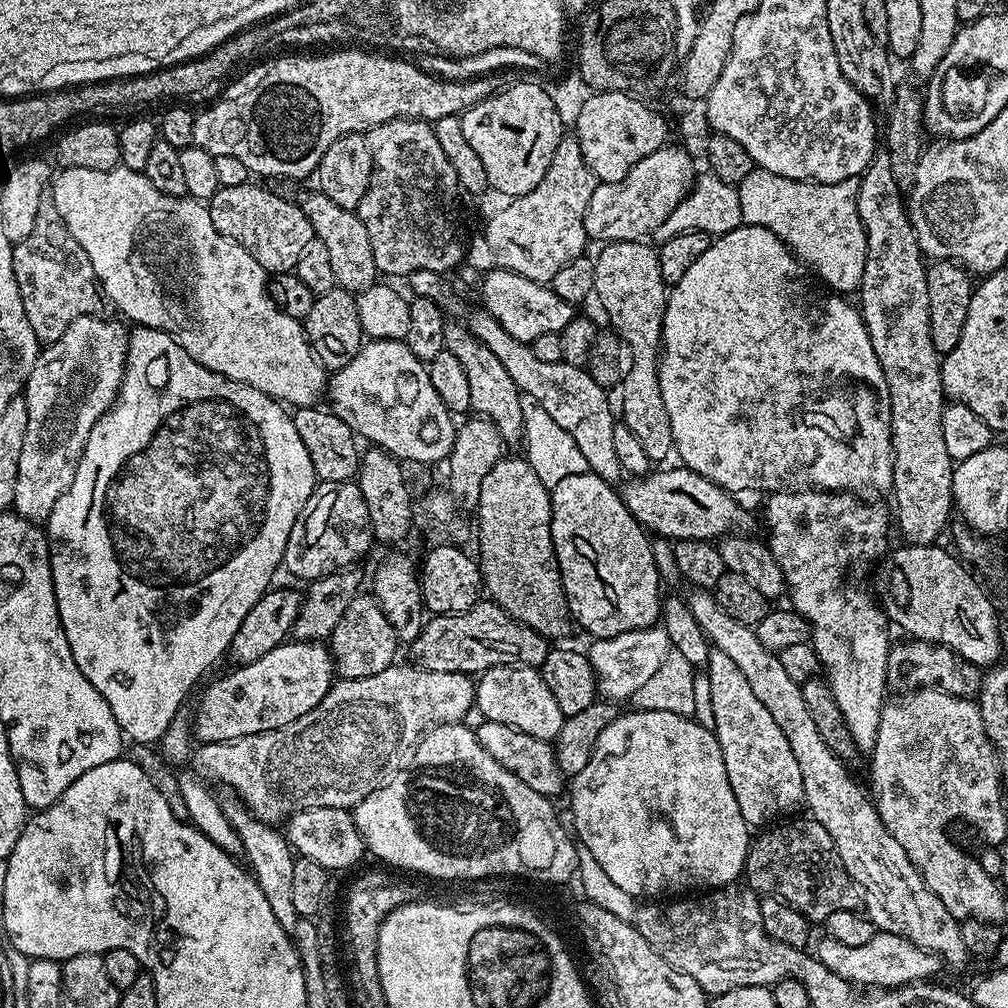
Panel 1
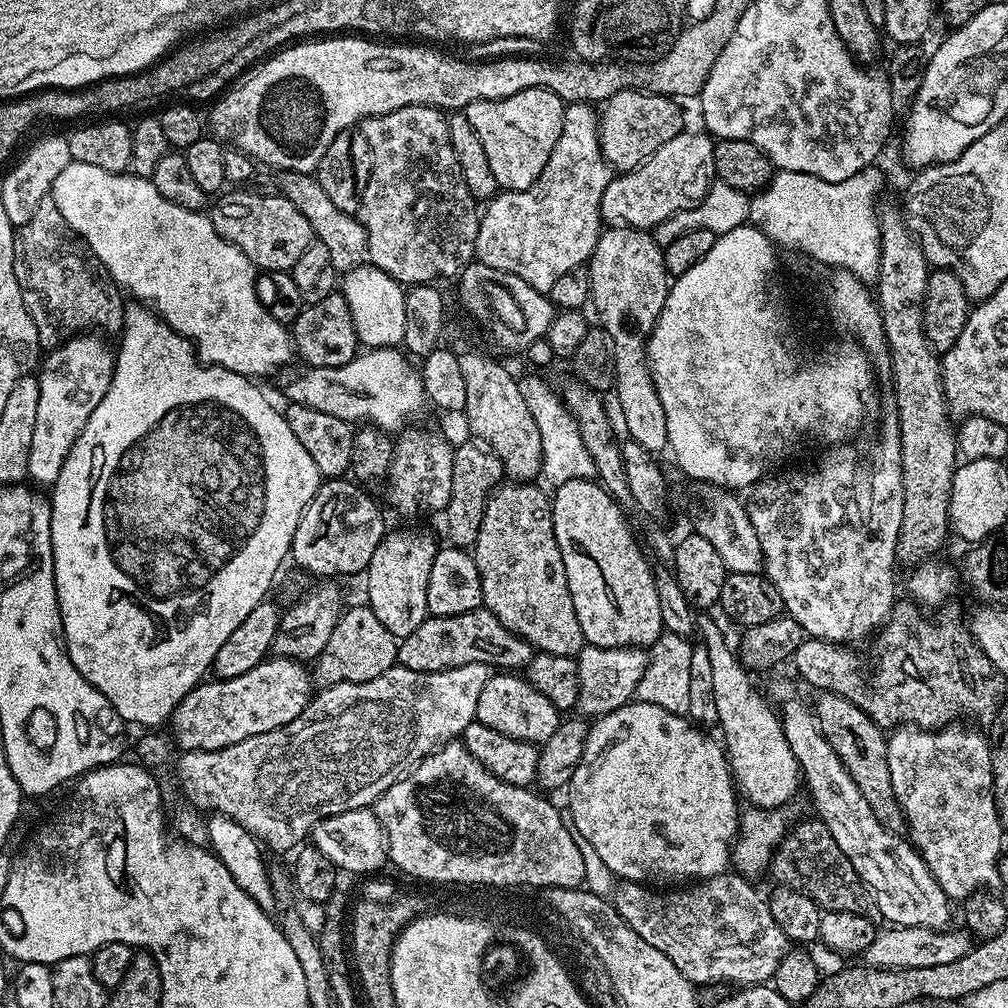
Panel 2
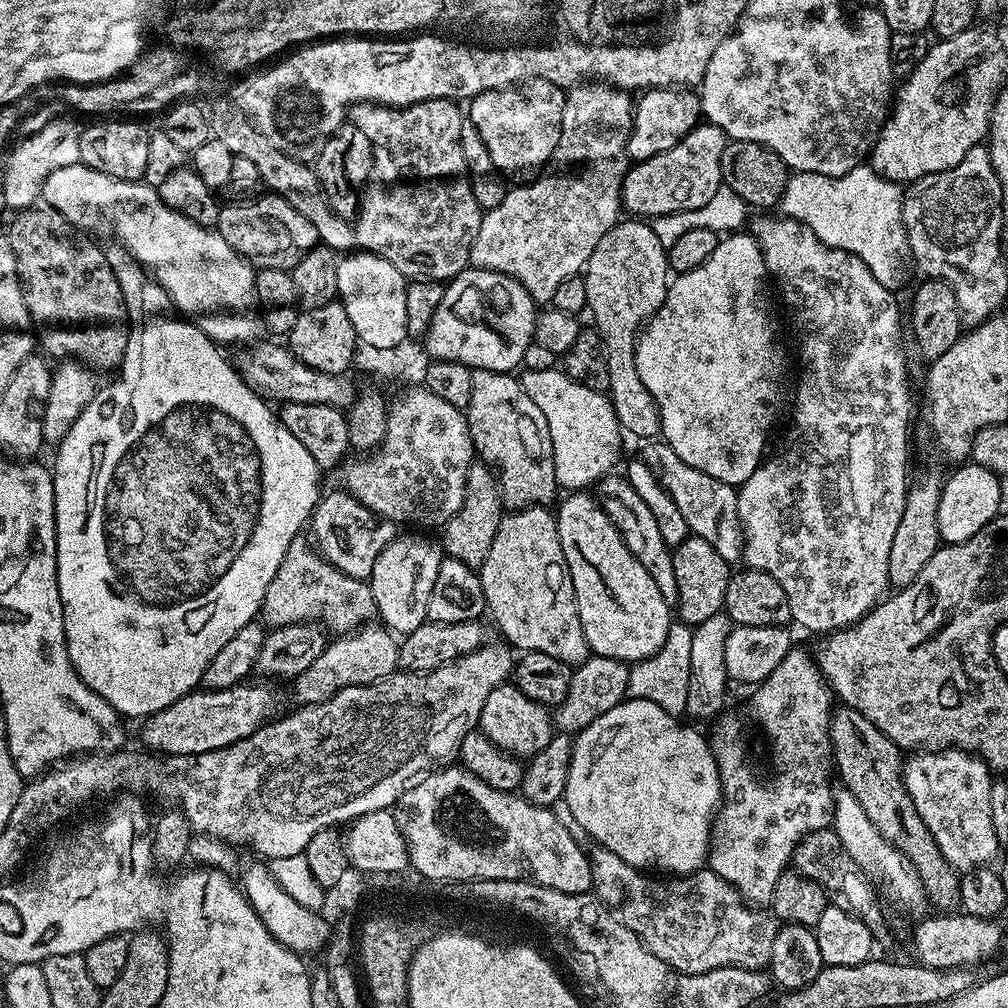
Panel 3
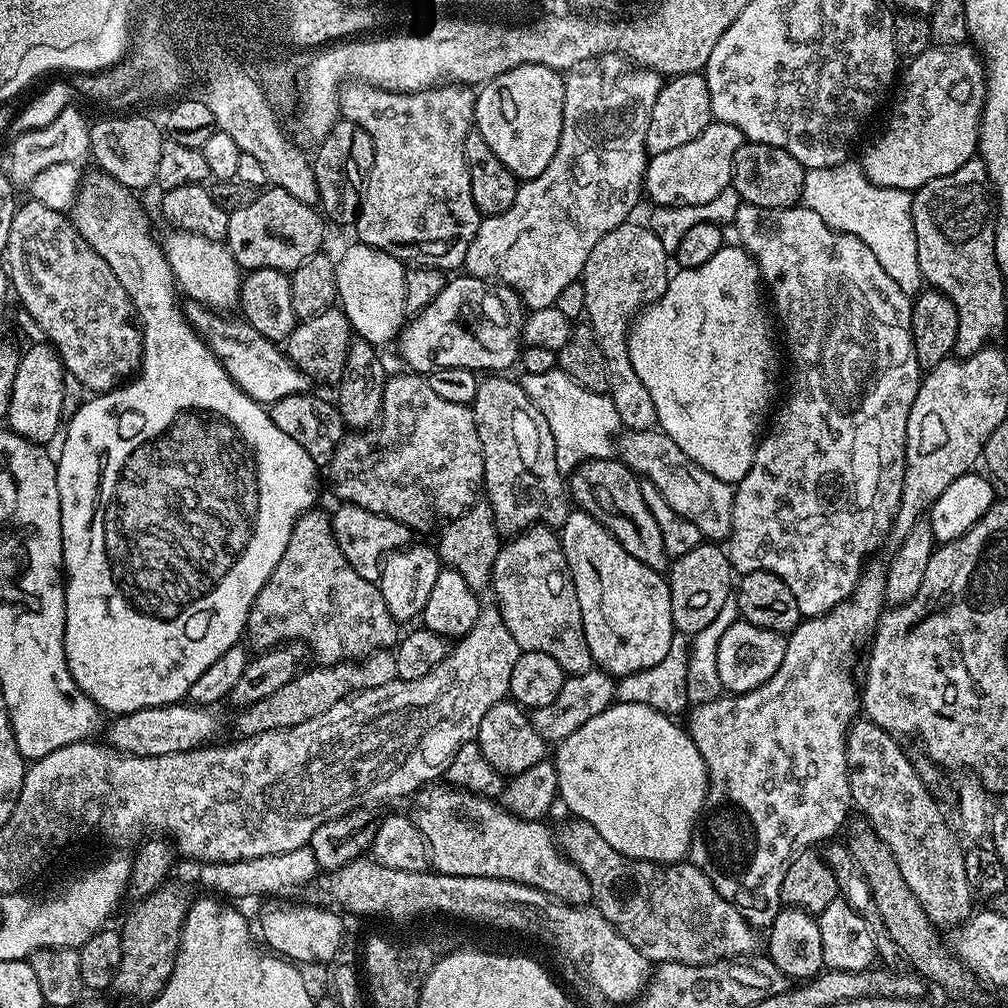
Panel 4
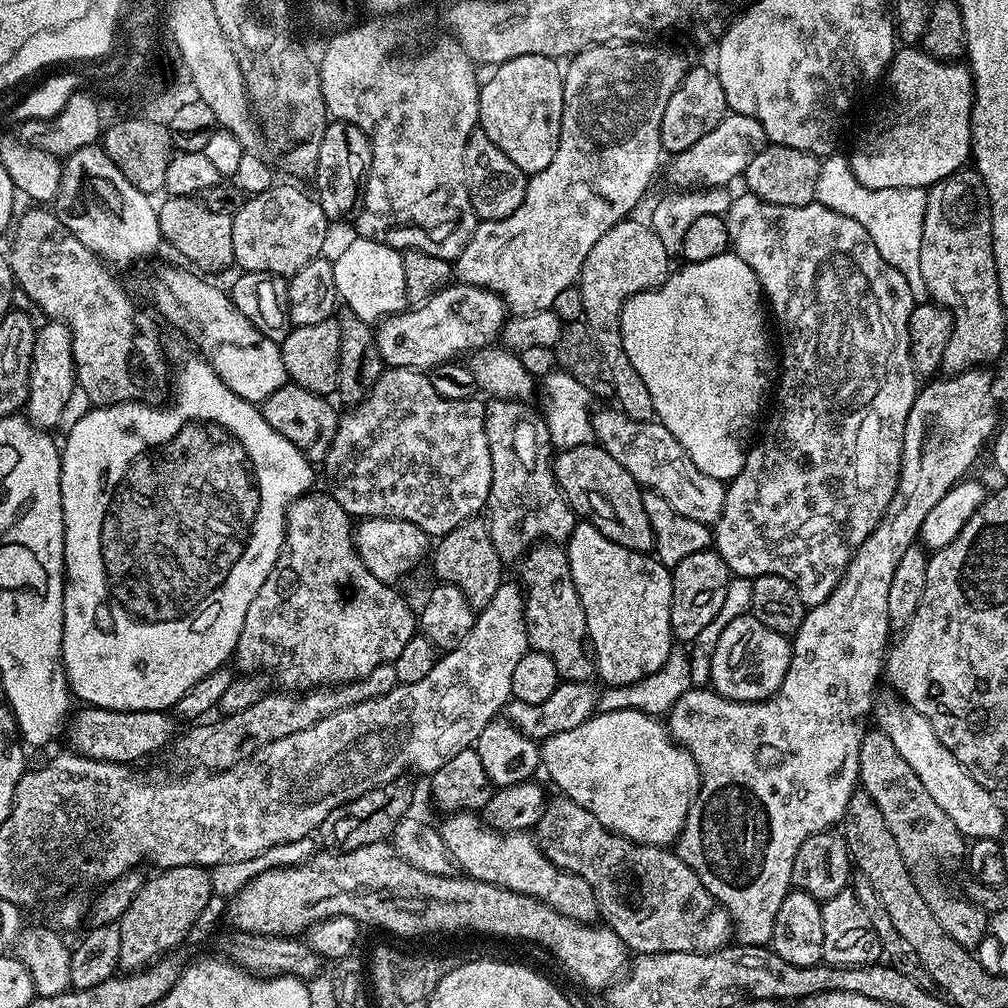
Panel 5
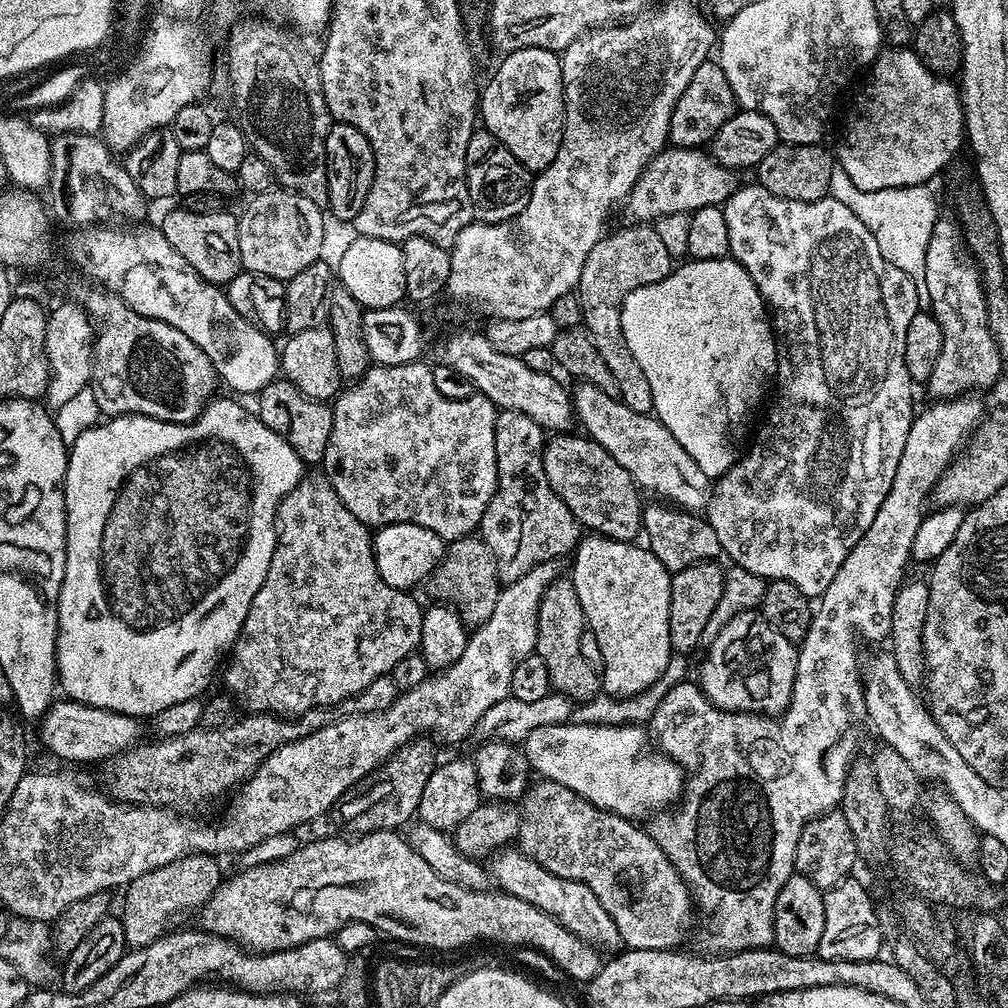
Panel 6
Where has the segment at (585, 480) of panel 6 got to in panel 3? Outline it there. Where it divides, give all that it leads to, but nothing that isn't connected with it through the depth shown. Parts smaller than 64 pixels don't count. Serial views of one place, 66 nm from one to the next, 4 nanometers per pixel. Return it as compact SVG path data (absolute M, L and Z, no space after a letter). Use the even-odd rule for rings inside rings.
M609 474L595 485L594 495L599 500L602 510L614 522L616 529L620 531L622 542L646 566L650 578L654 578L658 591L662 598L666 598L669 606L678 605L678 582L674 582L674 562L672 561L672 549L666 542L662 542L662 533L658 530L658 521L654 514L650 514L650 509L642 498L638 498L638 493L634 491L634 486L623 475Z

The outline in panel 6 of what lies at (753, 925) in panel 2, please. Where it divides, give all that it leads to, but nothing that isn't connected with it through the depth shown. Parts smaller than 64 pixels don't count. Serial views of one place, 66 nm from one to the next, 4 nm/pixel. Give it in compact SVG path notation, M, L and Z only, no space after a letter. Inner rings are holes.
M537 779L522 797L520 829L515 843L519 851L528 855L538 866L558 874L558 878L570 878L590 886L606 909L606 914L618 926L621 941L628 948L638 950L675 949L688 928L688 915L694 912L694 901L688 885L678 874L678 870L666 858L666 854L654 842L643 827L633 821L615 816L613 812L603 812L598 806L586 802L574 790L562 786L553 780Z

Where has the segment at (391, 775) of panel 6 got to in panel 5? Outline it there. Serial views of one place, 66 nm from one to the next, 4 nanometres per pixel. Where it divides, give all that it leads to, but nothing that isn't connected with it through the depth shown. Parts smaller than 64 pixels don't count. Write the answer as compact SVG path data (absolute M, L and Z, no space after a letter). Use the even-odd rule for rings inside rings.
M404 782L384 784L381 788L362 794L357 800L351 800L341 808L336 808L331 816L322 821L318 829L318 837L325 849L337 852L358 850L358 846L370 846L387 841L391 837L394 826L403 816L409 815L412 804L412 792Z

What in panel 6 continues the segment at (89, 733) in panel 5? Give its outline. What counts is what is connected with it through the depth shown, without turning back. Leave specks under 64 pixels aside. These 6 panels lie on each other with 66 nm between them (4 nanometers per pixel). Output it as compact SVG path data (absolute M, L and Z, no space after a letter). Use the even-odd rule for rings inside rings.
M67 698L53 699L52 705L39 717L40 740L48 752L53 752L68 766L86 766L107 762L113 756L122 756L129 748L141 743L141 721L135 716L118 714L105 708L95 708L89 704L79 704L77 700Z

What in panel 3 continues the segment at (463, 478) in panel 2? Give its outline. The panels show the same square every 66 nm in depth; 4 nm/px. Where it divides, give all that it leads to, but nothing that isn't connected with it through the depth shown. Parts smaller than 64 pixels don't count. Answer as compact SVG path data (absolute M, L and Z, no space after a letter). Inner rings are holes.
M483 462L473 463L466 478L466 494L462 498L462 506L442 526L443 550L451 559L466 562L466 566L480 569L486 558L486 550L490 550L490 542L500 525L502 501L500 486L496 483L496 474Z

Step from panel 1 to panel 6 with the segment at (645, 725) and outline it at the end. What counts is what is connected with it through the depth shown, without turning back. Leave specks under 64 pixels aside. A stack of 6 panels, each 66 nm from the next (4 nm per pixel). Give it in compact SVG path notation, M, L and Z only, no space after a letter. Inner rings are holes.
M569 722L538 726L538 730L530 730L522 747L528 767L537 777L558 782L603 812L613 812L633 822L671 809L684 791L684 771L653 747L643 727L634 724Z

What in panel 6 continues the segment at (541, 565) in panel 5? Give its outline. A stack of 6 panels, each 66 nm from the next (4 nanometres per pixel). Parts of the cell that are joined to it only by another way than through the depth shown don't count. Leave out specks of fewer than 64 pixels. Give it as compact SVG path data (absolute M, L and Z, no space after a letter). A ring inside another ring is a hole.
M558 578L544 591L538 610L535 655L546 662L550 670L550 682L555 691L561 692L573 702L585 702L602 692L602 680L584 657L586 625L582 614L582 602L574 590L571 579Z

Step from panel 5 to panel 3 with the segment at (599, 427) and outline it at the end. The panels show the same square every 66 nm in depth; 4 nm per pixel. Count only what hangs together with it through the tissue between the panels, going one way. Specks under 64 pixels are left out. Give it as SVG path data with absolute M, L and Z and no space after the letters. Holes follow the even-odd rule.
M648 442L643 445L642 459L648 463L658 482L674 498L674 506L678 506L682 518L686 518L686 526L691 535L706 538L718 554L729 562L739 561L744 554L744 531L738 518L737 489L718 478L710 478L710 474L702 474L702 470L694 470L669 444Z

